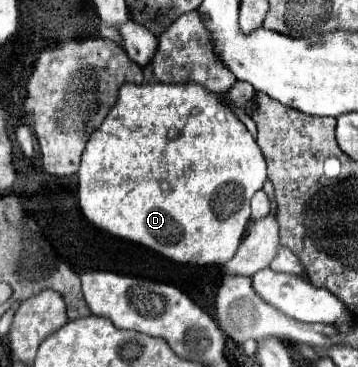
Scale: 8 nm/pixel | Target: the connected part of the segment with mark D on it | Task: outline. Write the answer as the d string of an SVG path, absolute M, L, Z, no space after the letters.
M124 83L118 91L118 99L116 99L114 107L108 111L102 125L94 133L90 133L90 137L86 141L80 171L78 171L78 201L80 201L80 209L86 215L86 219L90 223L94 223L98 229L102 229L114 237L122 237L126 241L144 245L176 263L224 267L238 251L238 245L246 231L246 223L250 219L250 199L256 191L260 191L264 187L264 181L266 181L266 159L264 159L254 135L246 129L246 125L228 107L224 107L216 99L214 93L206 91L202 85L196 85L196 83L182 83L182 85Z

